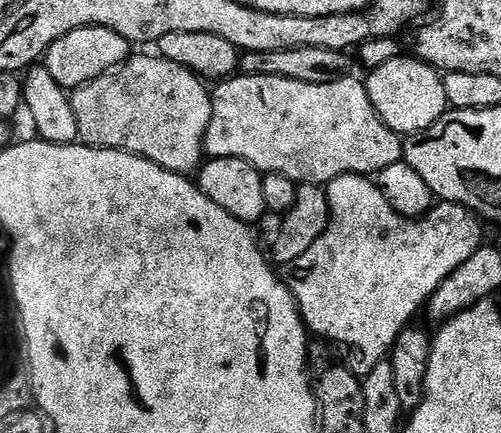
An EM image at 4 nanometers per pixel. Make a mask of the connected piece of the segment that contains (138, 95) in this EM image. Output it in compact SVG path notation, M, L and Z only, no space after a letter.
M132 59L117 71L109 69L85 87L77 87L71 92L70 102L81 144L123 151L181 177L191 176L201 166L204 133L212 116L209 96L196 91L192 99L187 99L163 91L154 80L148 79L148 63L144 59Z

